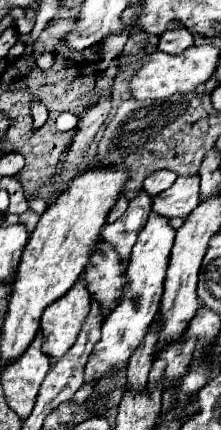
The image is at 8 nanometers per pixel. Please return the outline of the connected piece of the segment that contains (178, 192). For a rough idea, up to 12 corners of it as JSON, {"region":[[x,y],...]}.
{"region":[[178,176],[152,206],[186,218],[200,204],[200,176]]}

